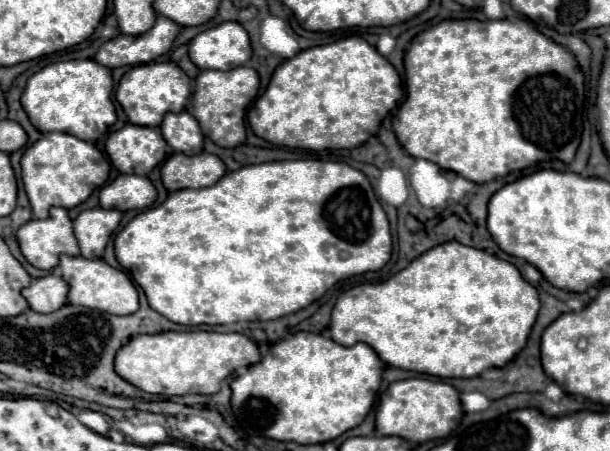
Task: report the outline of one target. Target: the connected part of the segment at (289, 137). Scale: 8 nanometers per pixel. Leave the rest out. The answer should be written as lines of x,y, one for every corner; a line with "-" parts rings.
350,36
284,60
274,70
266,92
250,106
248,124
256,136
278,146
354,148
378,132
380,122
402,96
402,82
394,66
364,38

